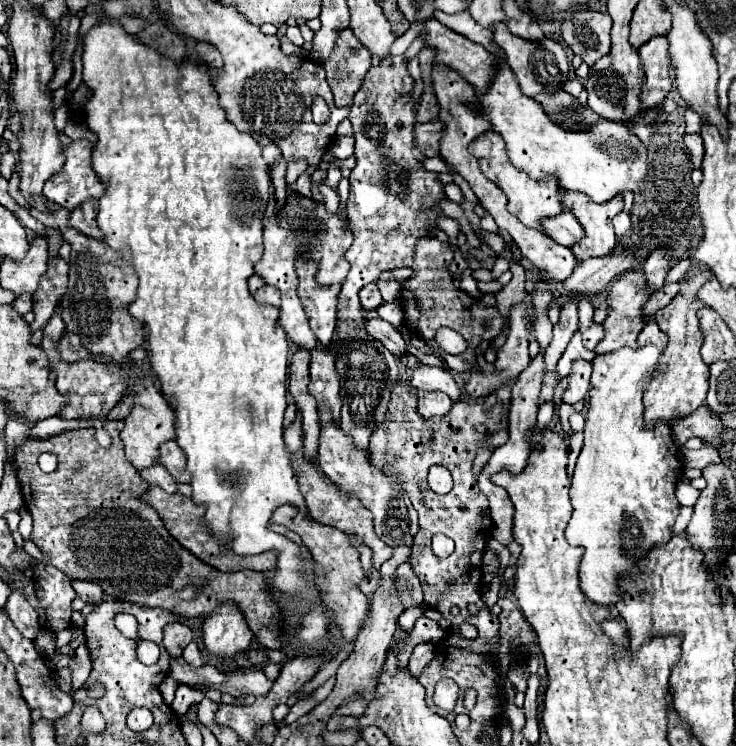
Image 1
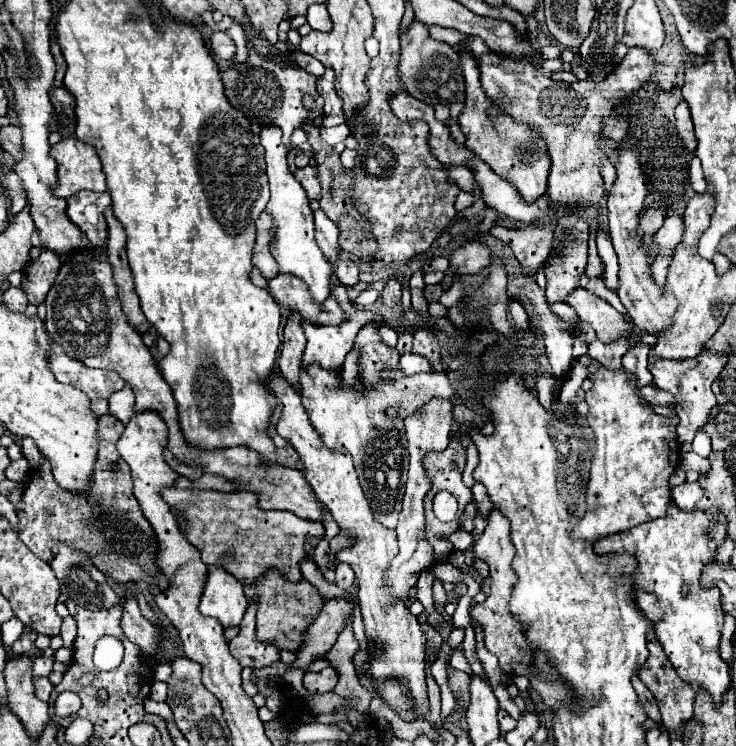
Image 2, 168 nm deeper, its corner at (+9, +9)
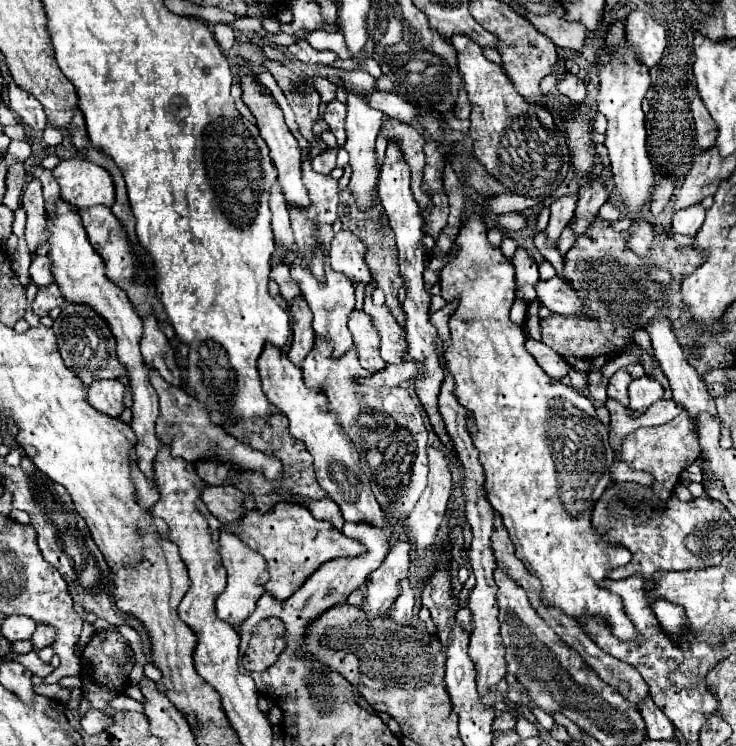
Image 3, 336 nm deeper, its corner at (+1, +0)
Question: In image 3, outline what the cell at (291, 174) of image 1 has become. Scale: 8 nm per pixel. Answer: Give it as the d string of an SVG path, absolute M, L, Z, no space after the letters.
M330 148L326 154L320 154L312 160L312 166L318 174L330 174L336 168L336 148Z

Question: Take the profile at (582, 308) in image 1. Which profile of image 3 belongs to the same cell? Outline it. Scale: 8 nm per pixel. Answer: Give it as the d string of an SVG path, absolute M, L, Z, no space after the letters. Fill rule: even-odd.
M607 201L599 210L599 216L608 221L620 220L620 218L625 219L626 213L620 212L620 210L615 207L610 201ZM619 216L619 219L618 219Z

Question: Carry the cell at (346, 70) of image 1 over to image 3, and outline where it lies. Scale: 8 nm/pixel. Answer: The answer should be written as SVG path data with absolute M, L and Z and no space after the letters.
M332 100L332 102L328 102L324 120L328 122L328 126L330 126L330 130L332 130L332 134L336 136L336 140L338 140L340 146L344 146L344 140L346 140L344 118L346 118L346 104L340 102L340 100Z

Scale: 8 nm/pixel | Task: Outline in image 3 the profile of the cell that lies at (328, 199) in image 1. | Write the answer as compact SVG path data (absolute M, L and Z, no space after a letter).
M340 230L332 242L330 242L330 266L336 272L342 272L348 280L352 280L354 284L368 284L372 280L370 270L366 268L364 262L364 244L362 240L358 240L352 232Z

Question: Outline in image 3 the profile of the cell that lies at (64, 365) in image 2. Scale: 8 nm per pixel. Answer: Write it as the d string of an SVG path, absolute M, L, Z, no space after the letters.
M94 380L90 386L86 386L90 404L114 418L118 418L124 410L124 392L126 388L118 380Z

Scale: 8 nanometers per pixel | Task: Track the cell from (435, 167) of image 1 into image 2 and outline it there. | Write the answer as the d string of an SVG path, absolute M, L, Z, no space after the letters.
M450 167L450 173L452 173L452 179L458 183L458 187L462 191L474 193L476 183L474 183L474 177L472 177L470 169L466 169L466 167Z

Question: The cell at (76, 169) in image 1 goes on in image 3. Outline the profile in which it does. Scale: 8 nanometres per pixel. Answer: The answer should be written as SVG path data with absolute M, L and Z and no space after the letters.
M82 158L62 160L52 170L52 174L60 184L60 196L76 210L98 204L114 204L112 178L104 168L94 162Z

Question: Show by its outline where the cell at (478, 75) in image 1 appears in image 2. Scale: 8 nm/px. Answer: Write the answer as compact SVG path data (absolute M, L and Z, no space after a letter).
M478 37L468 39L466 49L478 61L480 81L486 95L500 105L504 99L508 99L504 111L518 121L530 123L546 139L548 153L552 157L552 169L548 177L550 201L558 205L600 203L604 197L600 165L606 159L606 153L598 147L598 139L602 137L602 119L612 115L612 105L616 101L632 97L652 77L652 55L648 51L640 51L640 47L634 47L604 81L594 83L592 77L588 77L576 83L562 83L542 75L532 63L518 63L492 53Z

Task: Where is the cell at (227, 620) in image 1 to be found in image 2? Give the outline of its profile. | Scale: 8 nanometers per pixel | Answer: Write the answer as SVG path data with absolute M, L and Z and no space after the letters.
M208 567L208 583L200 601L200 613L206 617L216 617L222 627L240 625L242 615L248 607L244 595L244 585L230 575L224 567Z

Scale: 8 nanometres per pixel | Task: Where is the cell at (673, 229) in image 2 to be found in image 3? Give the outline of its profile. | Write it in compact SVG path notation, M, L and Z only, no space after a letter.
M700 204L680 210L672 218L672 230L680 232L680 234L694 236L700 230L700 226L704 224L704 214L706 214L706 210Z

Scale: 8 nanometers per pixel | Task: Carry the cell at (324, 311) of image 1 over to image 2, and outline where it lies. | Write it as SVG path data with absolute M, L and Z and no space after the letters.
M266 125L260 129L260 143L266 151L266 165L268 165L268 177L270 177L270 191L272 197L268 201L266 211L276 221L276 237L272 253L280 265L280 271L292 273L300 277L308 287L312 297L322 305L330 297L330 279L332 279L332 265L322 255L322 251L316 247L314 239L314 215L308 205L308 197L304 187L296 181L296 177L290 173L286 163L288 145L282 143L282 129L276 125Z

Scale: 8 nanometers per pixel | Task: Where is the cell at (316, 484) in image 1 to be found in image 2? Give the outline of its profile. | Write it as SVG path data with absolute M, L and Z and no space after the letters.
M270 375L264 381L266 381L268 389L280 399L280 403L284 407L282 415L278 419L278 435L288 439L296 447L296 451L300 453L300 459L304 463L304 477L310 483L310 487L314 489L320 503L330 509L332 517L336 519L336 523L344 531L348 531L350 535L356 535L354 547L346 549L346 551L340 551L338 559L342 563L348 563L356 573L358 587L360 587L360 595L358 595L360 597L360 609L362 609L368 641L382 645L382 655L376 655L376 659L372 659L372 663L370 663L372 677L376 681L384 681L388 677L394 677L394 679L406 683L406 687L412 691L418 719L424 719L428 715L426 673L424 673L424 667L426 667L426 659L424 659L426 657L426 653L424 653L426 637L420 629L418 619L410 613L410 609L406 605L406 597L396 599L386 589L386 575L384 573L390 569L390 561L398 555L396 531L386 529L380 521L374 519L372 509L370 509L370 505L364 497L362 487L360 487L358 475L354 471L350 453L328 449L322 443L320 433L316 433L316 429L312 427L312 423L308 419L308 413L302 405L300 391L296 391L282 375Z

